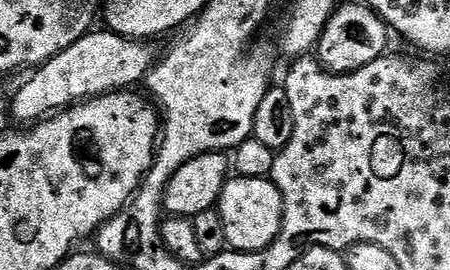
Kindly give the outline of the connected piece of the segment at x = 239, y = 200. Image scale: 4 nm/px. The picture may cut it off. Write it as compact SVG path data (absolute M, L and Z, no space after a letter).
M229 177L222 188L218 209L226 228L226 240L233 251L265 250L278 236L284 219L282 192L267 178Z

